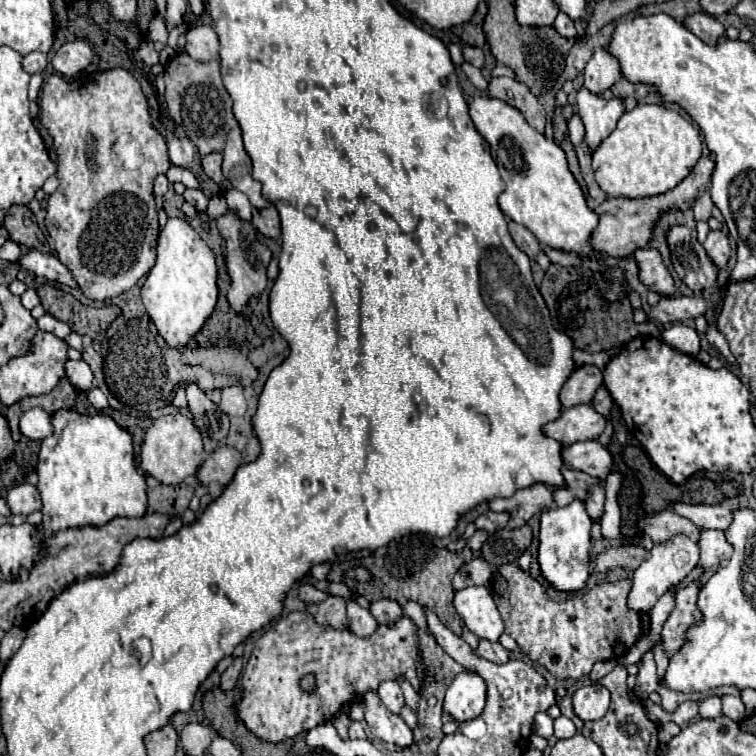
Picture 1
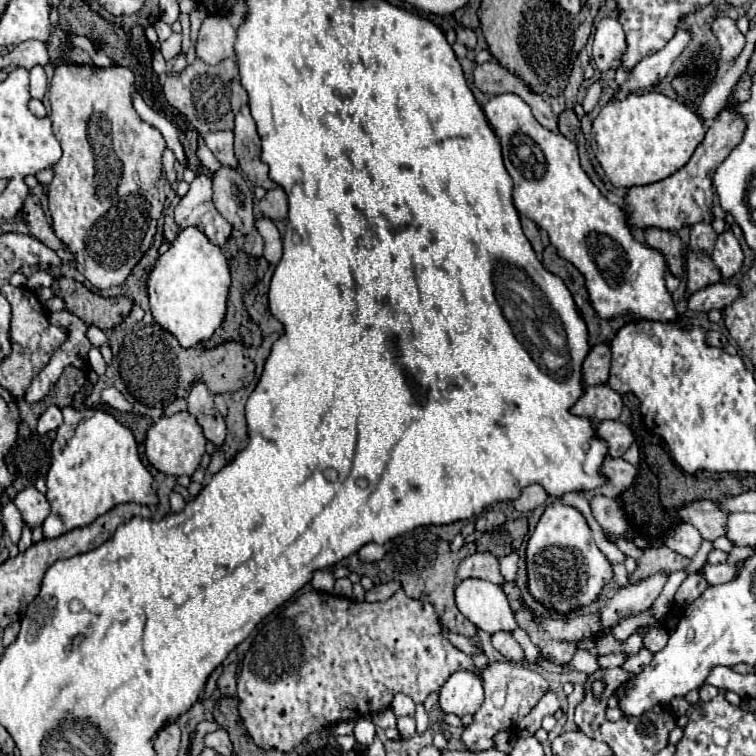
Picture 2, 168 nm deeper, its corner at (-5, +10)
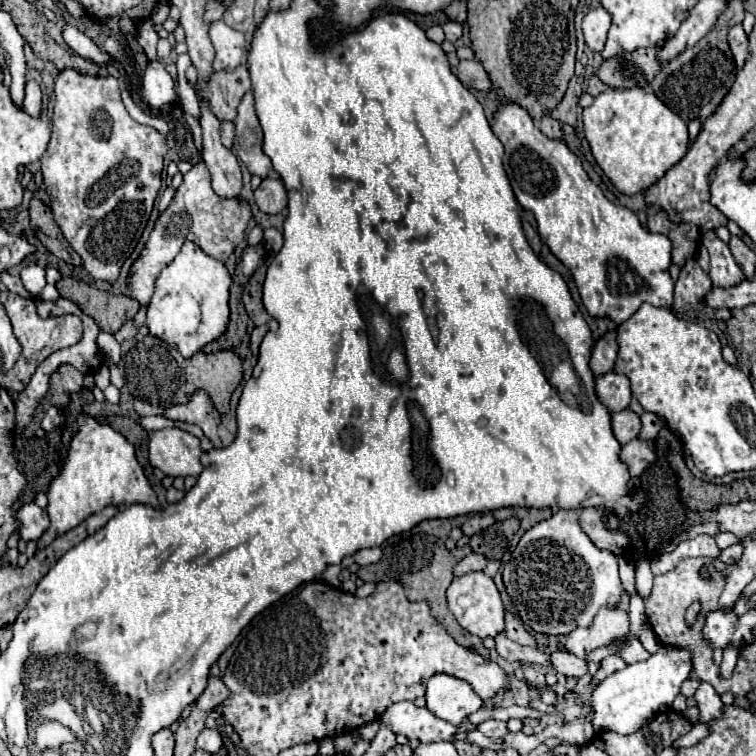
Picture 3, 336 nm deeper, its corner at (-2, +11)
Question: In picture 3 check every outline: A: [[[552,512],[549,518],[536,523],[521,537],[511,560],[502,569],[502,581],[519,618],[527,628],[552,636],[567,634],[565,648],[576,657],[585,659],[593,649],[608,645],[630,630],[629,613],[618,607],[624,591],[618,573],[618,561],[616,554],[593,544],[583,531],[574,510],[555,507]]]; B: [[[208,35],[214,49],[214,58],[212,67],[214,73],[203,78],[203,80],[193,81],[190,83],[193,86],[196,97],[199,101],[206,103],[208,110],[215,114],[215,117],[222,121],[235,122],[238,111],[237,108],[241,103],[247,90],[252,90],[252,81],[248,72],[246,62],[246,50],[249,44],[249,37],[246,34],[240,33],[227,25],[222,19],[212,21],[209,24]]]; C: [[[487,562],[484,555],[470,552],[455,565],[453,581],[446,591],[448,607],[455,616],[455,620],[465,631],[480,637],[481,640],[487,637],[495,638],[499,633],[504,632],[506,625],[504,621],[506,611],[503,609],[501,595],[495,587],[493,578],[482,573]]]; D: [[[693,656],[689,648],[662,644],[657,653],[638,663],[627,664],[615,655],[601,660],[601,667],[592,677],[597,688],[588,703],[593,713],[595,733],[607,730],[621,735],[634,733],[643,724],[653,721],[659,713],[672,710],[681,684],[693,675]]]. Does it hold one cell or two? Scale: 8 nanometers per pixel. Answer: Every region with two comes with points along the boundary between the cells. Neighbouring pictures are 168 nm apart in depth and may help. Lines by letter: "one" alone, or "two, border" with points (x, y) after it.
A: two, border (617, 606), (602, 607), (593, 616), (588, 625), (576, 627), (567, 634)
B: two, border (244, 63), (240, 63), (231, 69), (214, 71)
C: two, border (481, 571), (469, 571), (460, 576), (454, 576)
D: two, border (627, 665), (615, 670), (597, 684)

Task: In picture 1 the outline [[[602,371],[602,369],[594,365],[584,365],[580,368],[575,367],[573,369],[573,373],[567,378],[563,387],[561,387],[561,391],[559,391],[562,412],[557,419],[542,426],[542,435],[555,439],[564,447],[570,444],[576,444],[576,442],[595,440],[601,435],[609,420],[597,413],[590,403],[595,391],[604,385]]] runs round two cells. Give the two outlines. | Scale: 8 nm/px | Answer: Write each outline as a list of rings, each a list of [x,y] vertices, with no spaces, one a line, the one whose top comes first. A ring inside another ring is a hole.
[[[594,365],[575,367],[559,391],[561,411],[577,407],[579,404],[590,404],[595,391],[604,385],[602,371]]]
[[[579,404],[562,411],[557,419],[544,424],[542,435],[555,439],[565,447],[576,442],[597,439],[608,421],[591,404]]]

